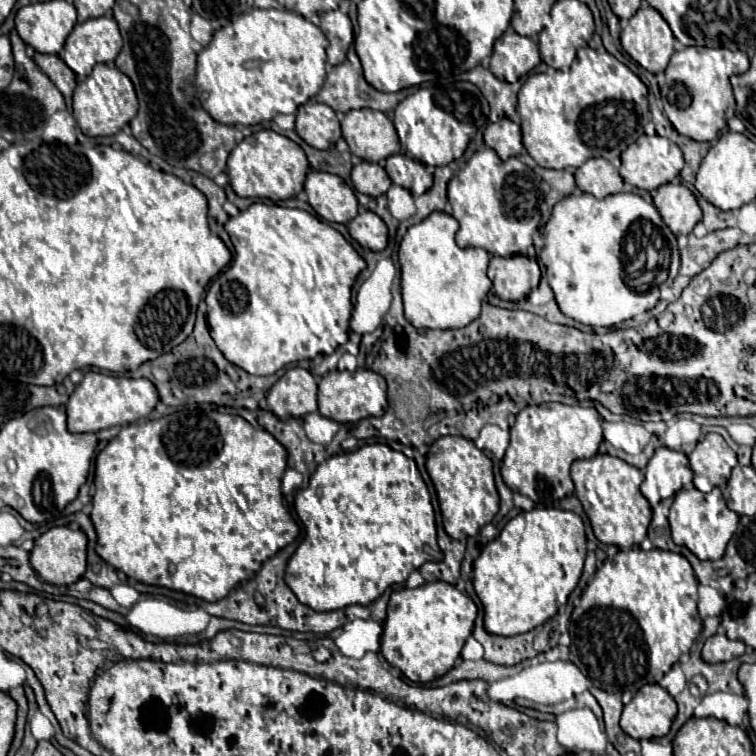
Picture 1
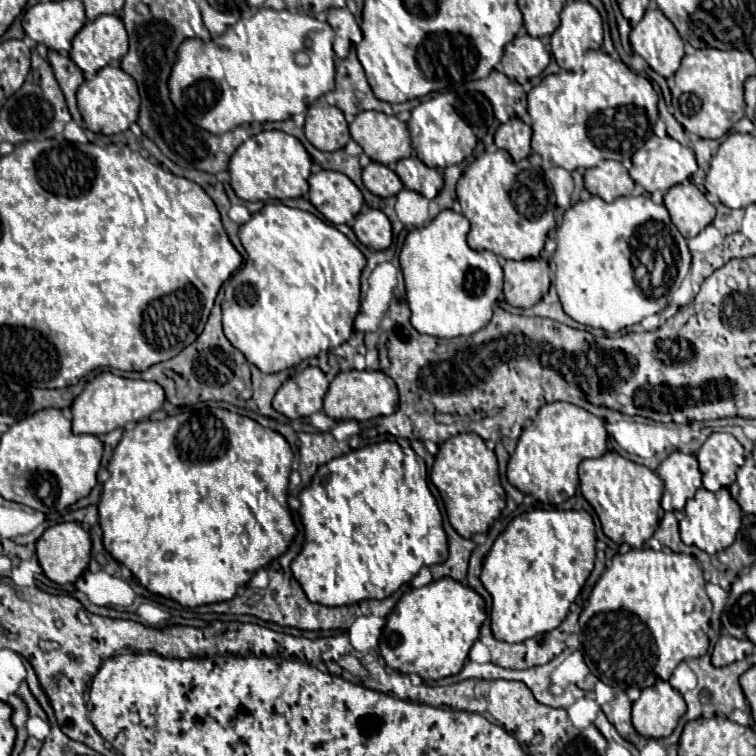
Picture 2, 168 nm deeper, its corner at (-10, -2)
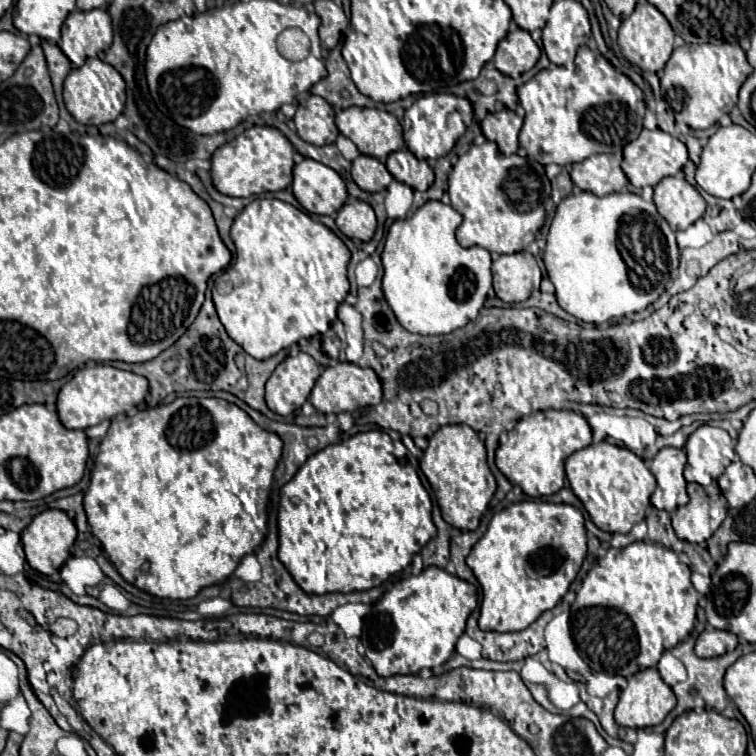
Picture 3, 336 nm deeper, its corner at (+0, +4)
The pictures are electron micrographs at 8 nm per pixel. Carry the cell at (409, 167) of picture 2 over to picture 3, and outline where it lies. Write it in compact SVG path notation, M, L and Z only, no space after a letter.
M398 150L392 152L386 160L386 168L390 170L390 174L402 182L408 184L414 190L424 192L426 188L430 188L430 184L434 182L434 172L432 168L424 160L418 160L412 152L408 150Z

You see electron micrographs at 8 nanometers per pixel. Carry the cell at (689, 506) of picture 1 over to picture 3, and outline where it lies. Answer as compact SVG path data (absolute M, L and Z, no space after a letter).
M696 482L688 484L688 496L688 504L672 514L672 526L678 538L700 544L708 540L726 518L726 498L718 484L700 486Z

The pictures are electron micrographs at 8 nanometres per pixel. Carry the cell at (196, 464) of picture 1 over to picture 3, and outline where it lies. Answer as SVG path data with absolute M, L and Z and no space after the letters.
M176 398L170 404L140 410L134 416L126 416L124 420L112 420L108 434L100 442L100 452L96 456L90 488L84 494L84 510L88 516L88 524L92 528L92 534L102 542L102 548L108 554L110 562L116 566L116 570L126 582L158 598L194 598L202 588L226 580L236 570L240 560L246 554L252 554L262 544L266 536L266 502L280 456L282 440L276 434L262 430L242 408L220 398Z

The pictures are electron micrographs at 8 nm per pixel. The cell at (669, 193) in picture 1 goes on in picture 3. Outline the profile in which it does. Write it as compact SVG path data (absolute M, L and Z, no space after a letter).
M668 176L654 186L654 204L674 232L694 224L706 210L698 190L680 176Z

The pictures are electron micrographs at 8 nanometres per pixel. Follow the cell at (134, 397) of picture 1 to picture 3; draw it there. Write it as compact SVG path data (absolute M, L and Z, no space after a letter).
M94 366L94 368L80 368L70 382L66 382L56 400L58 418L66 428L78 428L86 430L94 424L100 424L102 420L110 420L118 414L124 414L144 402L148 394L148 380L144 376L138 376L128 370L118 370L114 366Z

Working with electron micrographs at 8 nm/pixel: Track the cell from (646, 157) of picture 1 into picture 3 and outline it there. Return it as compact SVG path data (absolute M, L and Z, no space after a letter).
M644 128L634 142L628 142L624 146L622 170L628 176L632 186L644 188L644 186L656 186L666 176L676 176L684 168L686 162L688 162L688 152L686 152L684 142L680 142L678 138L662 132L660 128L656 128L656 130Z

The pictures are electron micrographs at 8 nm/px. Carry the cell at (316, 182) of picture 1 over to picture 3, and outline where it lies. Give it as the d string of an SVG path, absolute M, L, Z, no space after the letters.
M304 158L292 170L292 190L296 200L310 214L334 216L346 202L348 192L344 180L330 166Z

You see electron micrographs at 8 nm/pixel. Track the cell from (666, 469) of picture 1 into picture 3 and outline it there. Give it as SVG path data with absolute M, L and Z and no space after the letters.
M662 448L650 462L657 487L651 496L652 505L658 510L674 512L688 502L686 480L682 470L686 466L686 454L680 448Z

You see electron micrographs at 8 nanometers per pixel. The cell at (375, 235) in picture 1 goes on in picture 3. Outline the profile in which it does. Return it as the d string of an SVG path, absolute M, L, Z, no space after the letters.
M352 200L338 210L336 226L348 238L358 238L362 242L368 242L376 230L376 216L370 204L362 200Z

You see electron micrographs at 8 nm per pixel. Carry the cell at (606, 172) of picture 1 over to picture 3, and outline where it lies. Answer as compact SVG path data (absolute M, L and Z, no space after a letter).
M594 154L584 162L574 164L570 176L580 190L592 192L596 196L620 192L628 186L628 178L612 154Z

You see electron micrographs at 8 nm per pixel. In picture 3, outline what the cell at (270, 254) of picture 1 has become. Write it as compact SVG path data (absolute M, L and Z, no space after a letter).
M256 198L254 202L250 202L236 218L234 218L234 224L232 224L232 240L234 240L234 246L236 246L236 262L232 266L228 266L224 270L224 274L220 274L216 278L216 284L214 284L214 304L216 304L216 310L218 310L218 316L228 332L228 336L238 342L250 356L254 356L256 360L266 360L270 356L274 356L276 352L280 352L282 348L288 348L292 344L296 344L300 338L312 338L316 334L324 334L330 324L336 320L336 308L340 302L344 302L346 294L348 294L348 276L346 276L346 266L348 266L348 260L350 260L350 250L346 248L346 244L330 230L326 228L324 224L312 220L306 212L294 208L292 204L288 202L282 202L282 200L276 200L276 198Z

